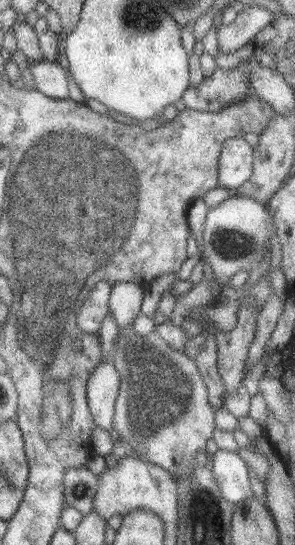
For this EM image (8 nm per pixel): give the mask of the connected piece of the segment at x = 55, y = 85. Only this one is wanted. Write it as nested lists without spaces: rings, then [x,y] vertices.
[[[42,59],[40,62],[28,62],[28,72],[35,91],[51,99],[68,99],[68,73],[55,61]]]

